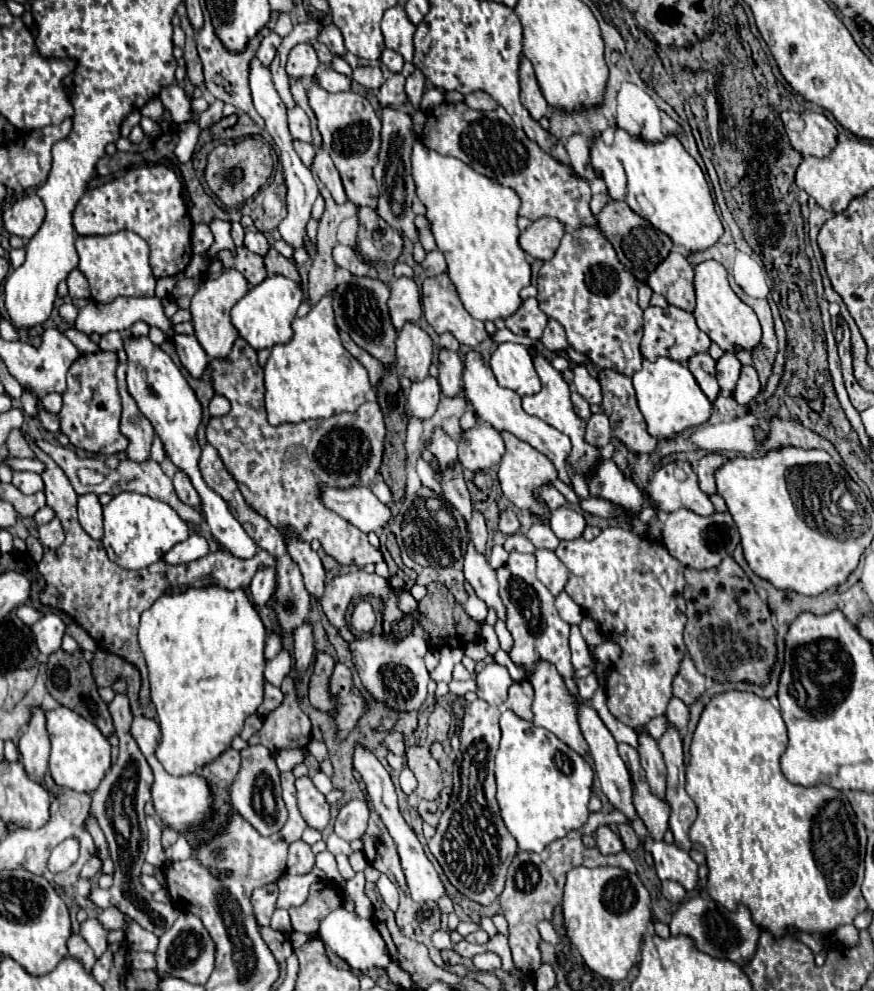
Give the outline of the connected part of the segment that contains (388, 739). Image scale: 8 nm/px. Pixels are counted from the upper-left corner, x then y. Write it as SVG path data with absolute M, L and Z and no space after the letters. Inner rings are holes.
M391 732L383 738L383 744L389 752L397 754L397 756L405 756L405 736L401 732Z

